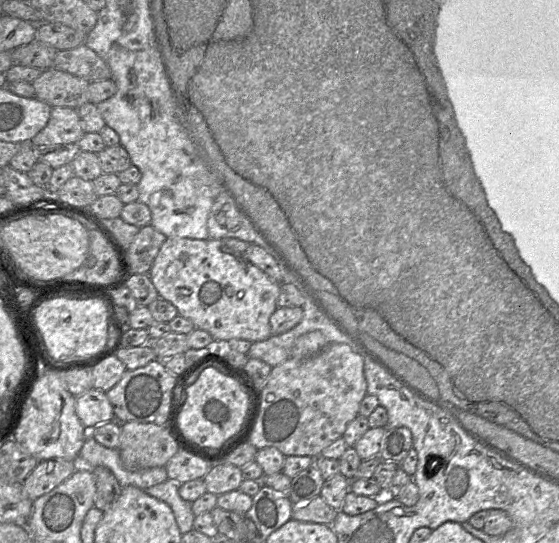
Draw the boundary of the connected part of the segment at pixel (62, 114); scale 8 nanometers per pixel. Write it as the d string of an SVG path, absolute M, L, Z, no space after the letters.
M52 107L48 123L31 140L31 144L35 148L78 144L84 134L77 109Z

